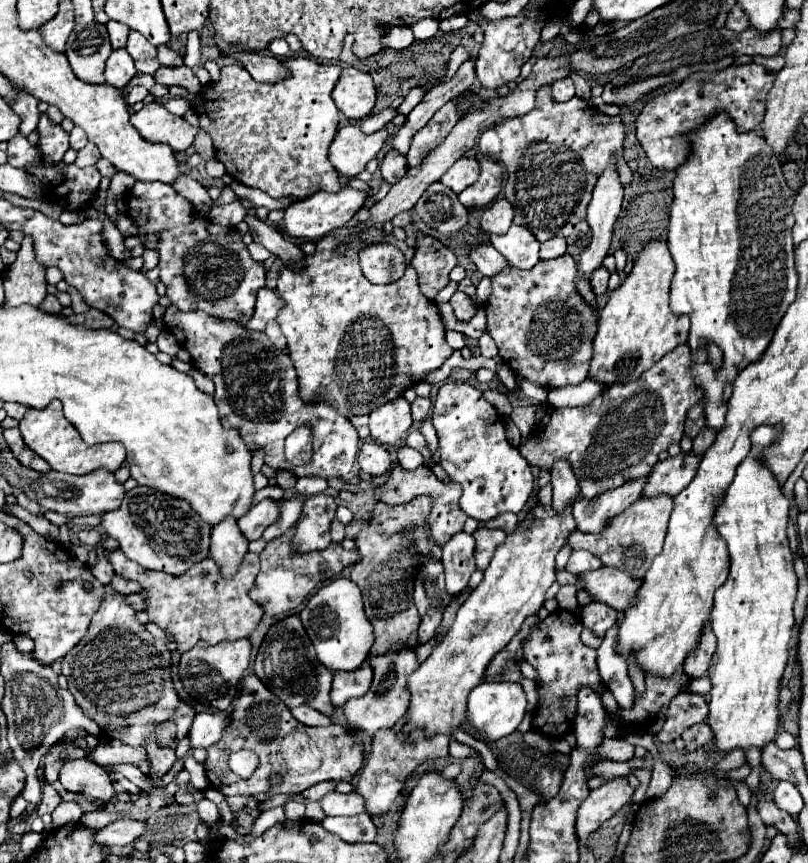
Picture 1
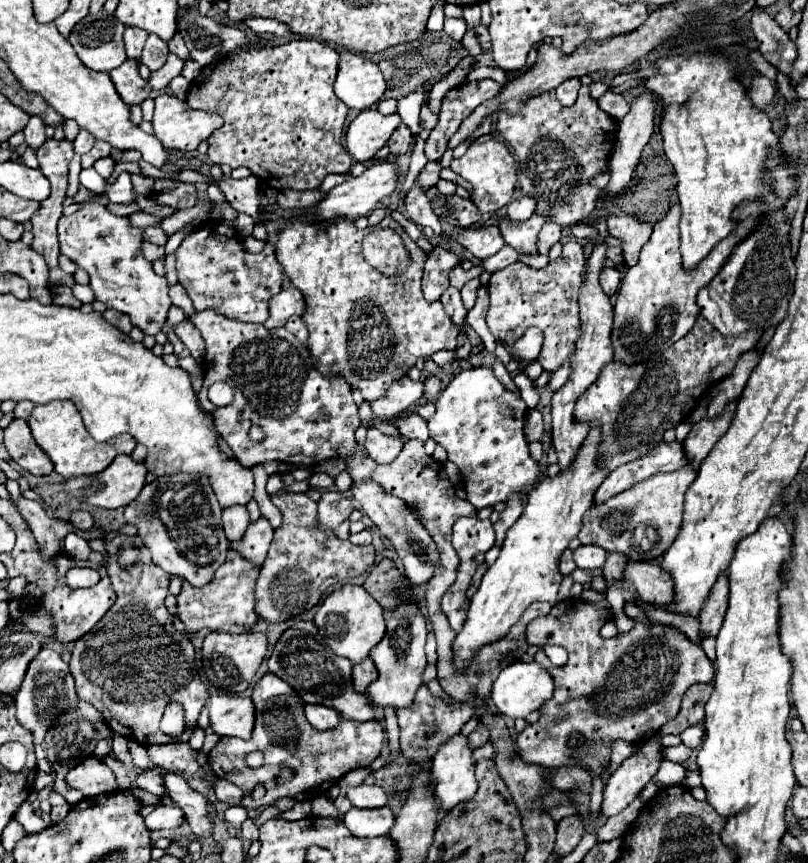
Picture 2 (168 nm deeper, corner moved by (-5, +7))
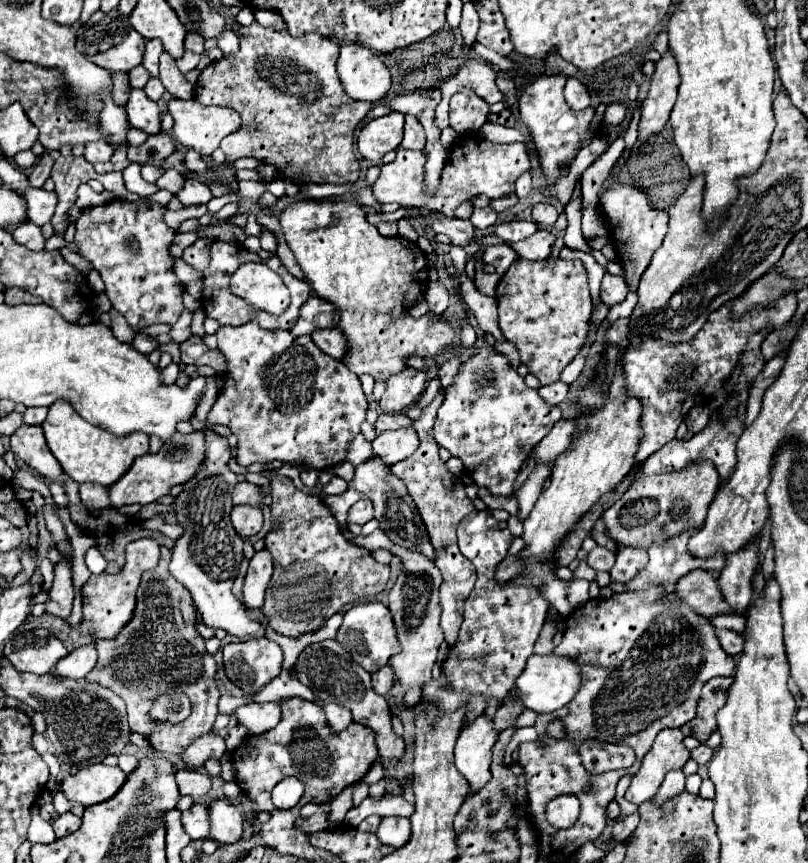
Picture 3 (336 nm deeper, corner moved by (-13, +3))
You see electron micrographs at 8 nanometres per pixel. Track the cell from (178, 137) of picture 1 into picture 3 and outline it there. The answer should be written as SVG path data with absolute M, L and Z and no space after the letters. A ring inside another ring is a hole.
M172 98L168 104L168 112L174 118L174 128L172 128L172 138L184 146L184 148L192 148L202 156L210 156L220 140L232 132L236 132L240 128L240 116L236 110L232 108L222 108L222 106L202 106L198 100L178 100Z

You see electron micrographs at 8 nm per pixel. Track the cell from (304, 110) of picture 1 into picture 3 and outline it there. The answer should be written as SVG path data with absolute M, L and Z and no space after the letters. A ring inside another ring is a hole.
M254 22L248 28L240 28L240 50L230 58L216 60L208 64L196 86L194 98L204 106L226 106L234 108L240 118L242 126L226 136L220 144L222 152L226 154L226 162L232 164L236 160L236 146L250 146L250 156L274 164L278 172L292 182L314 182L314 184L346 184L356 182L360 178L360 164L354 154L354 130L358 122L368 114L370 104L362 104L350 100L346 92L342 92L342 84L336 72L336 60L340 46L324 36L308 34L302 38L292 38L286 30L274 32L272 28L264 28ZM278 88L304 88L302 94L288 94Z

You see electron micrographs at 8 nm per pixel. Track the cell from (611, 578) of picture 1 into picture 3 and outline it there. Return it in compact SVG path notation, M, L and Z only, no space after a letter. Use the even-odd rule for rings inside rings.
M694 570L682 576L676 584L674 596L706 618L730 612L718 590L718 580L706 570Z

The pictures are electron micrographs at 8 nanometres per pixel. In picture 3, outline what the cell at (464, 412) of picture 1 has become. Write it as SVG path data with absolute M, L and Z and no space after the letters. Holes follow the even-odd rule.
M484 348L462 364L458 378L446 390L434 438L464 462L478 488L486 488L492 496L512 496L524 460L558 420L560 408L548 406L534 388L528 388L500 352Z

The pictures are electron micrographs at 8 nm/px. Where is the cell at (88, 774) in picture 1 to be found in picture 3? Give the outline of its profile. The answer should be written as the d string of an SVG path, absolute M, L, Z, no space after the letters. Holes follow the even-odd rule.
M92 764L86 770L80 770L64 778L60 788L66 792L68 800L80 802L84 806L92 806L112 798L124 782L126 782L126 774L118 766Z

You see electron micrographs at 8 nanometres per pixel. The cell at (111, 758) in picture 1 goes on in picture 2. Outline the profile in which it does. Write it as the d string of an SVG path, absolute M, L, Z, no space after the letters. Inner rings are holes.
M172 742L166 746L148 746L148 754L150 754L152 764L166 772L194 776L200 770L200 764L198 764L200 750L194 750L188 742Z

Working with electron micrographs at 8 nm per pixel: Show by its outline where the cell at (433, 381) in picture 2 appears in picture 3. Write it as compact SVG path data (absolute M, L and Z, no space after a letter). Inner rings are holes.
M450 358L448 362L442 364L442 368L438 372L438 376L442 380L442 388L450 388L450 382L454 382L454 378L456 378L456 374L460 370L460 364L462 362L458 358Z

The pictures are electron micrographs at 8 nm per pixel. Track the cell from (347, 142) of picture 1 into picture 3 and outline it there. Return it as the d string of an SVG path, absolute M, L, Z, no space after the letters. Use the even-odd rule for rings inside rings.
M390 112L388 116L374 118L368 124L362 126L358 134L358 152L378 164L382 156L390 150L396 150L402 142L402 126L404 126L404 116L398 112Z

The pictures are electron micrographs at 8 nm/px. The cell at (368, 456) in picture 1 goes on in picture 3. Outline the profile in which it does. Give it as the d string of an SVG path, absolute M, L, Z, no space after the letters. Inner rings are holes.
M414 428L396 430L396 432L382 432L372 442L372 448L374 448L374 454L384 460L384 464L392 466L400 460L406 460L410 454L416 452L418 436L416 436Z

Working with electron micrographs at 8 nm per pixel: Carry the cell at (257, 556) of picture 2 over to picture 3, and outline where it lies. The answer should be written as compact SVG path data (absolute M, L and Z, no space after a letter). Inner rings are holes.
M262 548L260 552L254 552L246 582L244 582L244 604L248 608L262 608L264 602L264 590L272 576L272 556L268 548Z

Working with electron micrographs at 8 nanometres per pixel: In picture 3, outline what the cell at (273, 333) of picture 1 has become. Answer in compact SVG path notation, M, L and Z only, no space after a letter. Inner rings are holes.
M320 328L316 332L310 334L310 338L314 340L314 344L328 356L342 360L346 354L346 340L340 334L340 330L336 328Z

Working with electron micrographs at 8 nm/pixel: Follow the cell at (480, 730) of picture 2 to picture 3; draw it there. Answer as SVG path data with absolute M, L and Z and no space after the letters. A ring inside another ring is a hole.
M508 696L504 700L504 704L498 708L496 716L494 716L494 730L496 732L502 732L506 730L508 726L512 726L516 722L516 718L520 716L520 712L524 710L524 706L520 702L514 700L514 696Z

